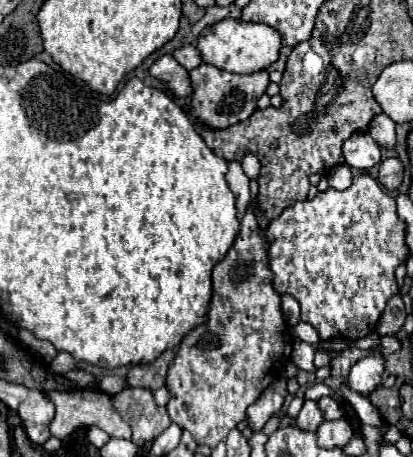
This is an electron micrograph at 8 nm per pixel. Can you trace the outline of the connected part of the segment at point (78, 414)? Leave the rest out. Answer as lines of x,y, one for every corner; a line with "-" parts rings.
80,388
80,390
66,390
66,392
64,390
62,392
54,390
54,392
48,392
48,396
56,404
56,418
50,424
50,430
52,430
54,438
64,440
64,438
68,438
80,426
98,426
110,438
124,438
124,440
132,438
130,426
112,408
112,400
110,400
108,394
104,394
100,390
94,390
94,388

